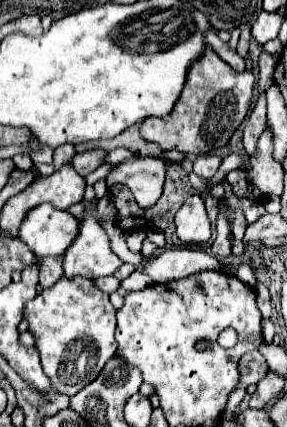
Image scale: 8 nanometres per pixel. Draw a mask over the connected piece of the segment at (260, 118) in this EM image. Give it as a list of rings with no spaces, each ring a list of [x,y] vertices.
[[[262,93],[258,97],[258,103],[256,103],[254,111],[250,113],[250,117],[246,121],[246,127],[244,127],[244,139],[242,139],[242,143],[244,143],[244,149],[246,149],[248,155],[254,153],[256,143],[258,143],[264,127],[266,127],[266,93]]]

